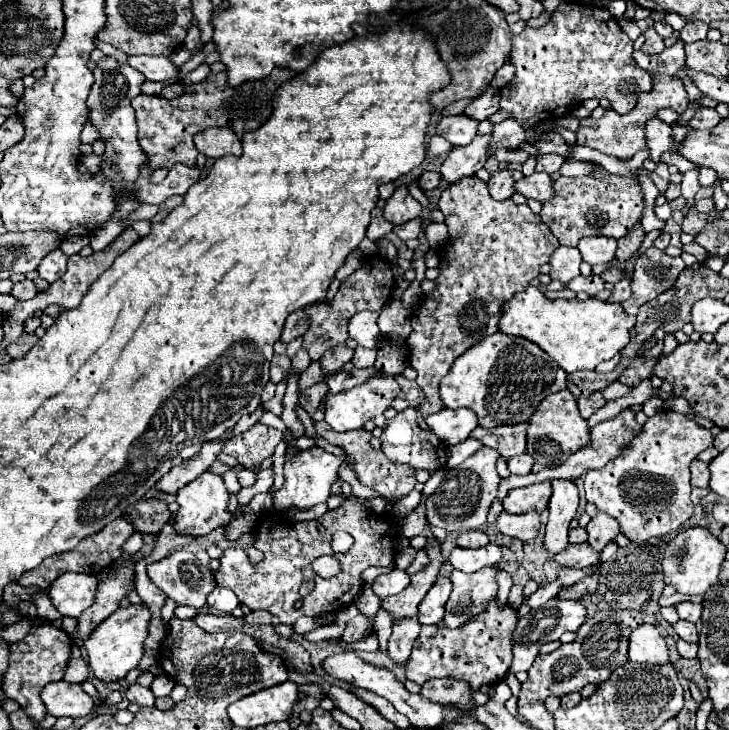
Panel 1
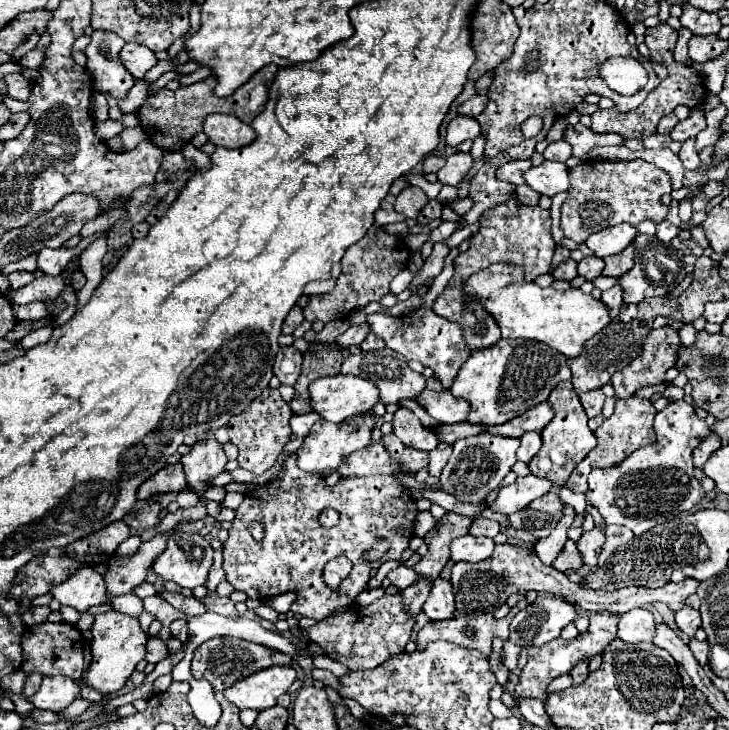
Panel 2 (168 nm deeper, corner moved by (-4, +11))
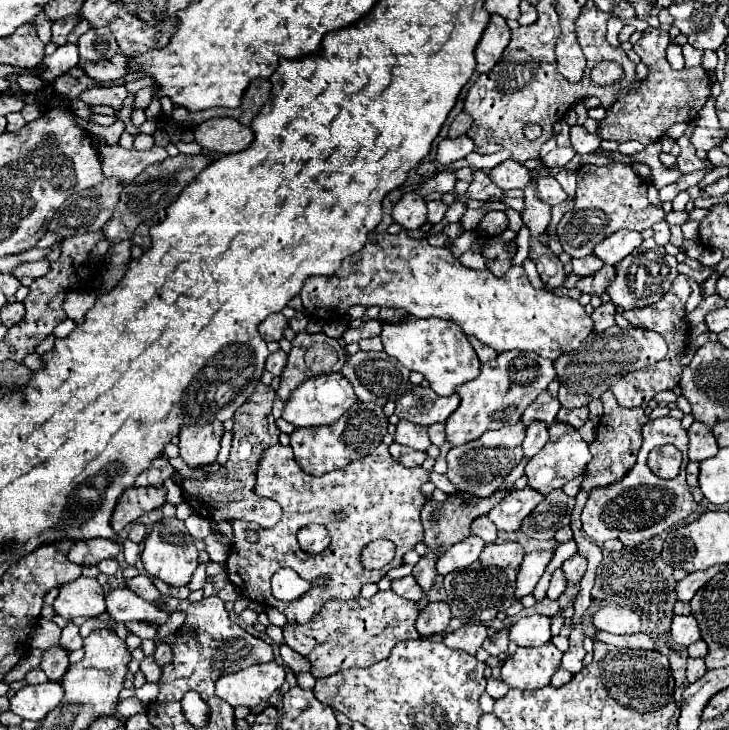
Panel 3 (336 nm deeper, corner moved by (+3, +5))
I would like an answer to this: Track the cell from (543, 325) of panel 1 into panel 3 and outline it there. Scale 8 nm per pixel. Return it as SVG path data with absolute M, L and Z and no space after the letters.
M406 230L400 234L378 234L368 232L366 246L356 252L354 256L346 258L340 270L332 276L310 276L302 290L300 290L304 312L310 318L320 322L328 322L334 318L346 316L346 312L360 304L360 306L380 306L380 308L404 308L408 314L416 318L442 318L458 324L466 336L480 340L482 344L494 348L496 352L506 350L520 350L520 352L536 352L542 358L556 360L562 354L574 352L586 336L592 332L592 318L584 312L580 302L568 296L556 296L550 290L536 290L524 268L512 266L502 278L496 278L488 270L472 270L458 262L448 248L434 248L426 242L426 238L412 238Z

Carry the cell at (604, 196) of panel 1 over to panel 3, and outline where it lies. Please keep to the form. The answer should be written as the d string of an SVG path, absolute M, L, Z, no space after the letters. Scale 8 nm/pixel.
M612 162L608 166L586 164L576 170L576 178L578 178L576 204L574 204L576 210L566 212L558 224L558 238L562 242L562 248L572 258L592 254L598 242L602 242L604 238L622 228L642 232L652 224L664 220L662 208L648 202L646 182L628 164L618 162Z

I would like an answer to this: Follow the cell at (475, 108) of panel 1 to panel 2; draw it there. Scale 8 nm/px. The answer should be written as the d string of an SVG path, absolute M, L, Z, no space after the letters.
M477 94L477 96L469 98L467 102L463 102L463 104L459 106L459 114L477 118L477 116L479 116L479 114L485 110L485 104L487 104L487 96L481 96L481 94Z

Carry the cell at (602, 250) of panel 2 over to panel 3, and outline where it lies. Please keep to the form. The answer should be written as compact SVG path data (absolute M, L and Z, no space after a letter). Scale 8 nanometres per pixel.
M620 230L612 236L608 236L604 242L600 242L594 248L594 254L604 260L606 264L616 264L624 260L630 252L634 252L642 244L642 236L634 230Z

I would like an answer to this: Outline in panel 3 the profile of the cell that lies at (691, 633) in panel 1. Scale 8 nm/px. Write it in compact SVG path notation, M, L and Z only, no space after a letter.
M674 616L672 618L672 638L684 646L698 642L700 630L698 630L696 618L694 616Z

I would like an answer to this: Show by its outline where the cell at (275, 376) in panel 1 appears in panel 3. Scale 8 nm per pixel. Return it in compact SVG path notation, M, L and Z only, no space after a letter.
M282 350L270 354L268 360L266 360L266 370L272 372L274 376L280 376L282 370L284 370L284 366L286 366L286 352L282 352Z

